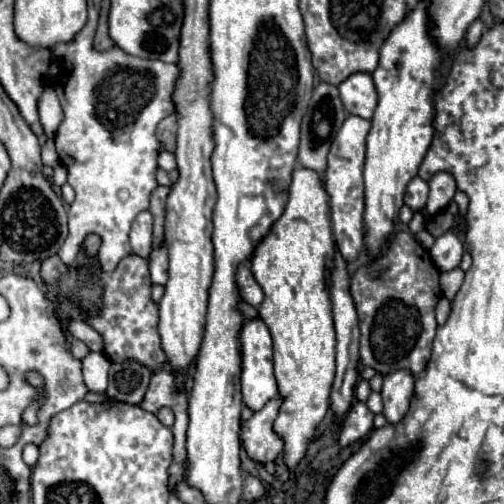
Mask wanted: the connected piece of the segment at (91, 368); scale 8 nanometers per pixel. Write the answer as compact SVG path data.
M90 352L82 360L84 370L84 382L90 392L104 392L108 386L108 368L110 360L100 352Z

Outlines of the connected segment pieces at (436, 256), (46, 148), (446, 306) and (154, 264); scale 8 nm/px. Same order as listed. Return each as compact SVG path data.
M444 232L440 238L436 238L434 246L430 248L430 254L432 254L434 264L442 272L448 272L460 266L464 246L462 246L462 240L454 232Z
M50 140L42 146L42 162L44 162L44 166L58 166L58 162L60 162L54 142L50 142Z
M442 298L438 302L438 306L436 306L436 320L438 320L438 324L442 326L448 320L448 316L450 316L450 300Z
M160 246L160 248L154 248L152 250L152 256L150 256L150 278L152 278L152 284L160 284L164 286L166 280L168 280L168 254L166 254L166 246Z

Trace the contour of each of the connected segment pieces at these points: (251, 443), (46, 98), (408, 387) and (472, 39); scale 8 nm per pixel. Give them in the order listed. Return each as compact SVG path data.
M282 398L270 400L262 410L254 412L252 418L242 424L240 440L248 458L254 462L260 462L260 464L274 462L276 456L282 452L284 444L280 436L272 430L280 404L282 404Z
M52 86L44 88L42 100L40 100L40 120L44 126L44 134L48 138L54 138L54 132L62 122L62 108L60 108L58 96L56 96Z
M408 370L384 376L382 400L384 400L384 416L390 424L396 424L404 418L412 396L414 396L414 376Z
M477 18L468 29L469 30L465 36L465 44L468 47L473 47L479 41L480 37L485 31L483 30L485 29L485 24L480 18Z

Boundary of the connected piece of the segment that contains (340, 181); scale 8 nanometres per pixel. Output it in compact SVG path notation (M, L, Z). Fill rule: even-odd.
M350 116L342 128L338 130L330 154L328 154L328 170L326 170L326 182L324 188L330 196L330 212L332 212L332 224L334 224L334 238L342 252L342 256L352 262L358 258L362 246L364 246L364 154L366 154L366 136L370 130L370 122L360 116Z

